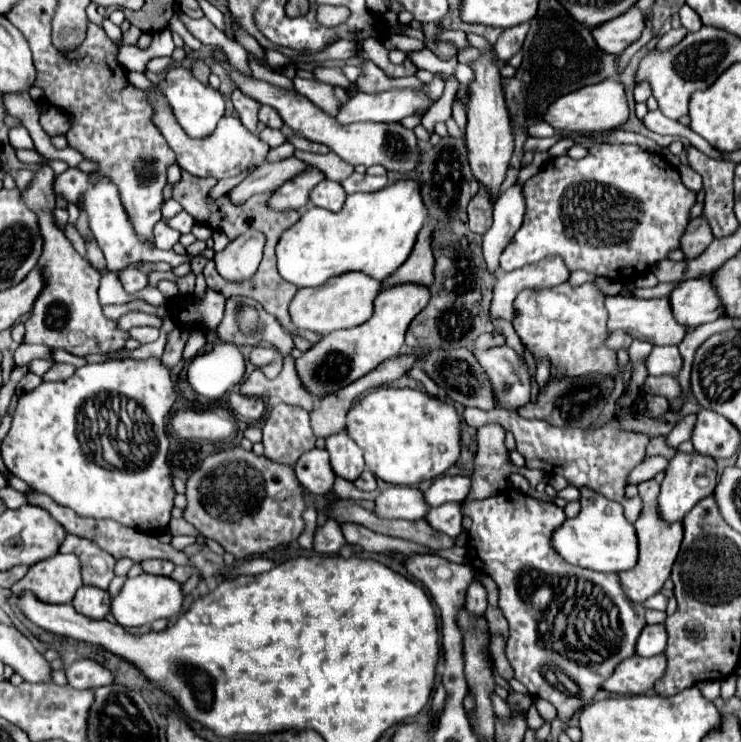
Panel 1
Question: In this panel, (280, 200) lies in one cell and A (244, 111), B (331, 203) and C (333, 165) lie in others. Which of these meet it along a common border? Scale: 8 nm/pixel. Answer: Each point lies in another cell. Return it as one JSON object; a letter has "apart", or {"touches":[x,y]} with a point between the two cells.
{"A":"apart","B":{"touches":[312,189]},"C":{"touches":[318,169]}}

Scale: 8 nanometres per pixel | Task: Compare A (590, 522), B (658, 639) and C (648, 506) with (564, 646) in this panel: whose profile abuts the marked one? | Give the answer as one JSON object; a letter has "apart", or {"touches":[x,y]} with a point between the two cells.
{"A":{"touches":[572,563]},"B":{"touches":[637,638]},"C":{"touches":[625,592]}}

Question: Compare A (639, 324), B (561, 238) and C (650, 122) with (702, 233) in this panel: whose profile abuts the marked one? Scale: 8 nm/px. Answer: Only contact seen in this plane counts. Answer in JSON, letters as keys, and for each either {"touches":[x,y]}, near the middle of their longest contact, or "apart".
{"A":"apart","B":{"touches":[682,233]},"C":"apart"}

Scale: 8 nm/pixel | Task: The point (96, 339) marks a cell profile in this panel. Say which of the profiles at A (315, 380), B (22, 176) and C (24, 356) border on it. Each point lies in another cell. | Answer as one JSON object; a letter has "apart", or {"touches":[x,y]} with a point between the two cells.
{"A":"apart","B":{"touches":[30,183]},"C":{"touches":[38,344]}}

